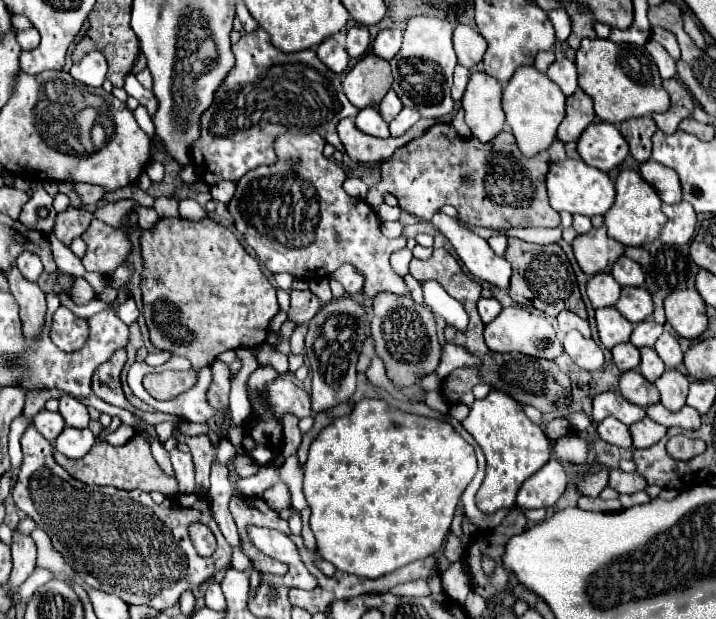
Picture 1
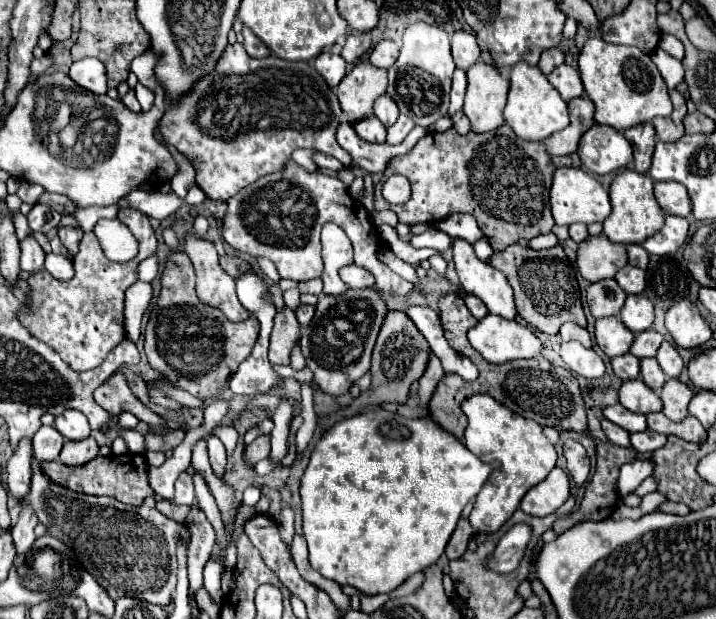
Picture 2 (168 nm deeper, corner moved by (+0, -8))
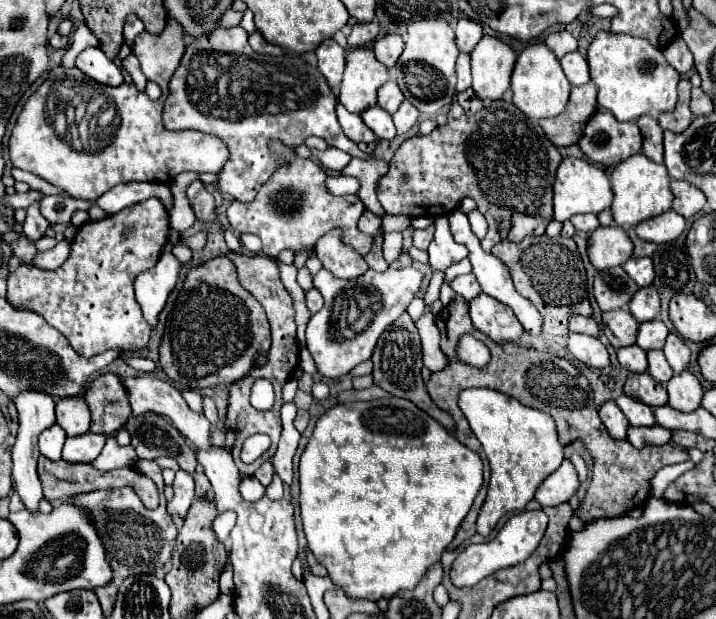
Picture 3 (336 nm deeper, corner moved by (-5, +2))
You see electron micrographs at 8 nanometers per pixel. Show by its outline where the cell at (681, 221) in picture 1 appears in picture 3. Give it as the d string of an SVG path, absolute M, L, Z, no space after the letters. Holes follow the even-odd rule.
M669 210L651 220L643 220L643 224L635 226L635 232L637 232L637 236L641 236L647 242L661 244L661 242L677 240L681 236L681 232L685 230L685 226L687 226L685 218L681 214L677 214L675 210Z

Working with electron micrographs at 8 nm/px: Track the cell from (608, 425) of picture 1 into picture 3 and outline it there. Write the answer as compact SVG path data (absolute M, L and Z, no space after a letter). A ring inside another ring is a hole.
M613 400L605 402L605 404L599 408L599 416L601 416L601 422L605 424L607 432L609 432L613 438L623 440L623 438L627 436L629 420L625 418L625 414L619 410L619 406L617 406Z

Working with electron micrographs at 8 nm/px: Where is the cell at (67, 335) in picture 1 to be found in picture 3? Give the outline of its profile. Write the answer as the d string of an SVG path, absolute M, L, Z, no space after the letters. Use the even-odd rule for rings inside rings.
M157 198L137 202L97 222L89 220L77 230L71 242L69 258L57 270L46 271L33 265L21 264L13 274L9 274L7 300L11 304L27 306L39 316L43 316L49 326L57 328L69 340L69 344L79 356L91 358L109 348L123 348L125 352L143 350L149 342L151 328L147 326L141 308L135 300L133 280L141 272L147 272L157 264L159 254L167 244L167 236L169 236L169 212Z

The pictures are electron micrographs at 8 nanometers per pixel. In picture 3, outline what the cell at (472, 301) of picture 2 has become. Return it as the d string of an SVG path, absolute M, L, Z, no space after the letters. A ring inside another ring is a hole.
M473 274L457 276L449 286L451 286L461 298L465 298L465 300L471 300L471 298L475 298L475 296L481 292L481 288L479 288L479 284L477 284L477 280L475 280Z

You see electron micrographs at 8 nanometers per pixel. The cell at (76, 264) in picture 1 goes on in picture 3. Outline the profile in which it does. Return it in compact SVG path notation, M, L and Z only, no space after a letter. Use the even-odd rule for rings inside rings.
M61 240L61 242L57 242L55 248L37 252L35 258L31 260L31 264L35 264L37 268L43 268L43 270L55 270L67 260L67 256L69 256L69 242Z

